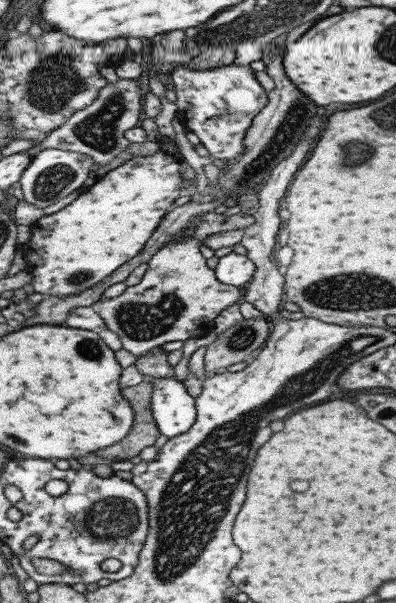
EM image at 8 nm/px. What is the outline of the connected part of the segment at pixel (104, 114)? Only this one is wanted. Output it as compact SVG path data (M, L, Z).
M119 78L114 83L106 83L97 93L97 97L91 101L85 109L75 111L61 127L53 129L39 145L25 150L30 156L35 156L39 151L47 148L75 151L83 153L92 159L93 164L99 163L99 167L113 161L119 152L123 151L129 141L123 137L123 131L138 125L142 109L140 100L141 83L136 79Z

